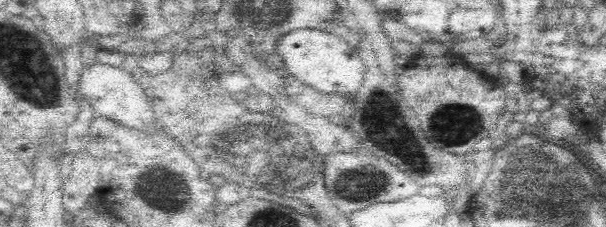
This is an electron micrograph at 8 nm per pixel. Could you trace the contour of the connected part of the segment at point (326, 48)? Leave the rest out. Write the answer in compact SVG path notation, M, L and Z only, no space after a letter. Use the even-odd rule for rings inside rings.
M295 30L283 35L277 43L275 59L285 75L299 78L301 84L307 84L319 92L353 94L365 80L366 66L357 50L351 48L345 39L321 30Z

